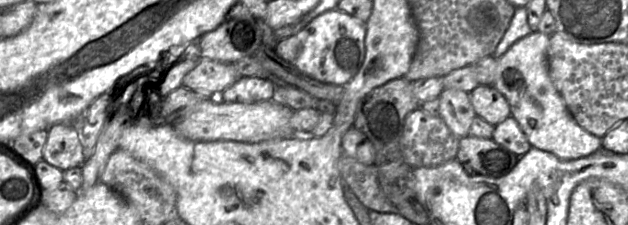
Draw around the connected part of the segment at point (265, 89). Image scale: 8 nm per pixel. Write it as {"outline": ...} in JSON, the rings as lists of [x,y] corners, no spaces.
{"outline":[[[242,77],[218,95],[224,102],[253,104],[272,100],[274,83],[267,78]]]}

